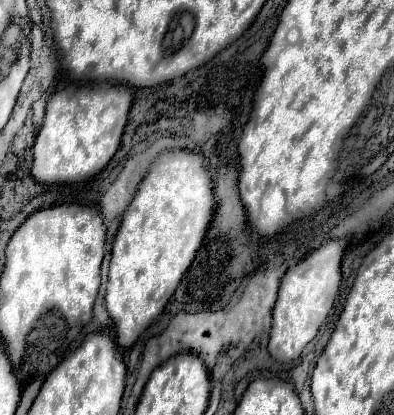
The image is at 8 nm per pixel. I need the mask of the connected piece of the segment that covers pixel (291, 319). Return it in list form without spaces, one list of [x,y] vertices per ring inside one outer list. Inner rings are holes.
[[[334,239],[328,245],[320,245],[318,249],[314,249],[284,273],[278,289],[278,301],[272,311],[272,331],[268,343],[268,351],[276,361],[296,361],[302,349],[316,337],[320,325],[326,321],[342,281],[340,263],[344,257],[344,249],[346,241]]]

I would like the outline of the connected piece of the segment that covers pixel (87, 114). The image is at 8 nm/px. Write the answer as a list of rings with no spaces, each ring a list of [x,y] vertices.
[[[122,83],[56,91],[46,105],[44,123],[32,149],[32,175],[42,183],[78,183],[100,173],[120,147],[130,105],[132,89]]]

